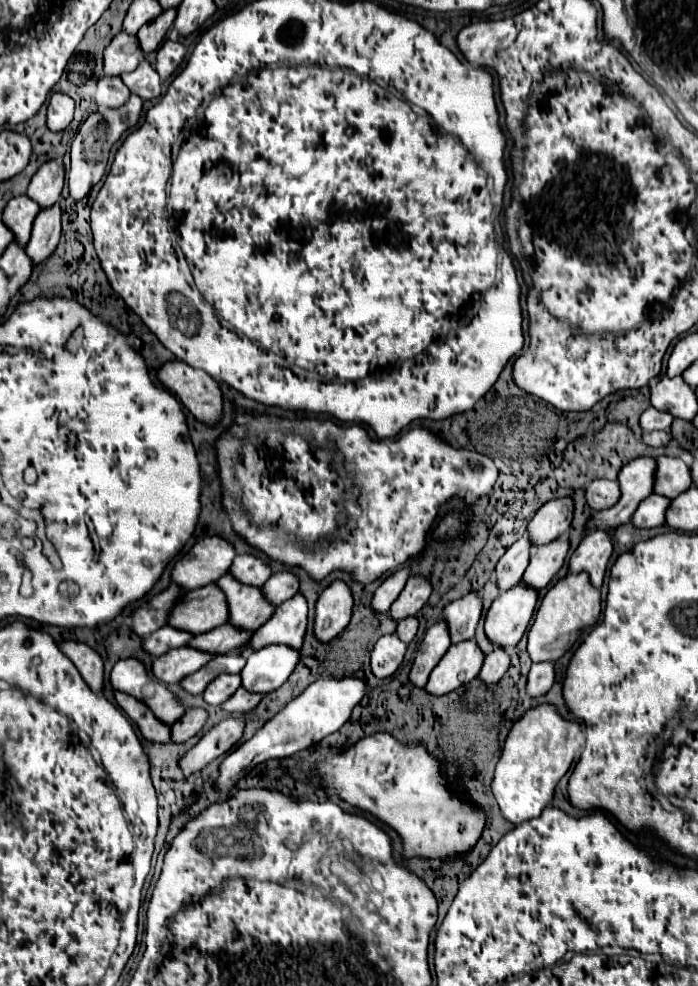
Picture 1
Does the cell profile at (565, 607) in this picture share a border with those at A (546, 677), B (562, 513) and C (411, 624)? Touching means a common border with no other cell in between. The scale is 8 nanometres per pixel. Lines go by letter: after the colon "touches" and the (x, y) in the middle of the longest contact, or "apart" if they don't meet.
A: touches (541, 662)
B: apart
C: apart

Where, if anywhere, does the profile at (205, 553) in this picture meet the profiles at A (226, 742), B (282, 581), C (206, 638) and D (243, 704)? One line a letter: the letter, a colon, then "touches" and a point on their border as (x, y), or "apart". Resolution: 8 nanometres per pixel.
A: apart
B: apart
C: apart
D: apart

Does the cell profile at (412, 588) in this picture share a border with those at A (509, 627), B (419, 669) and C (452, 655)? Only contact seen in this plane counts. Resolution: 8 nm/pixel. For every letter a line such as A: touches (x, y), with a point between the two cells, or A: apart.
A: apart
B: apart
C: apart

